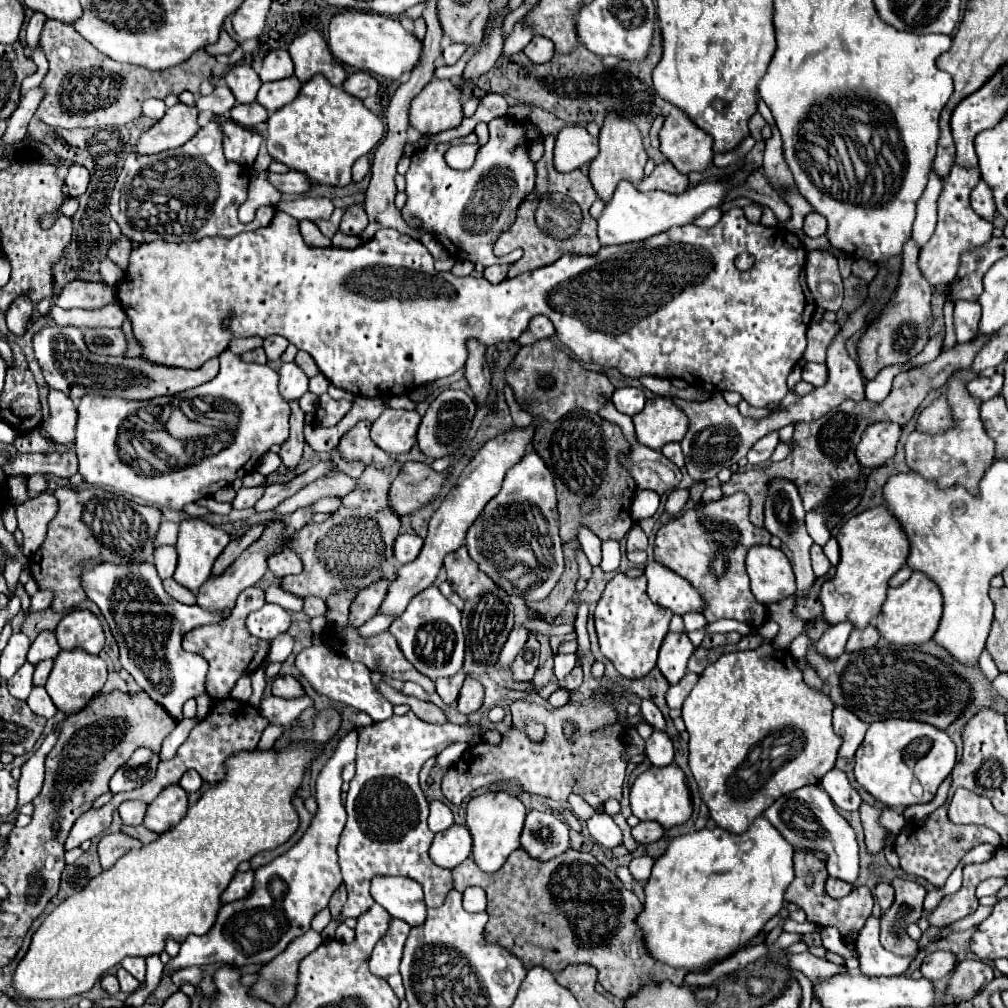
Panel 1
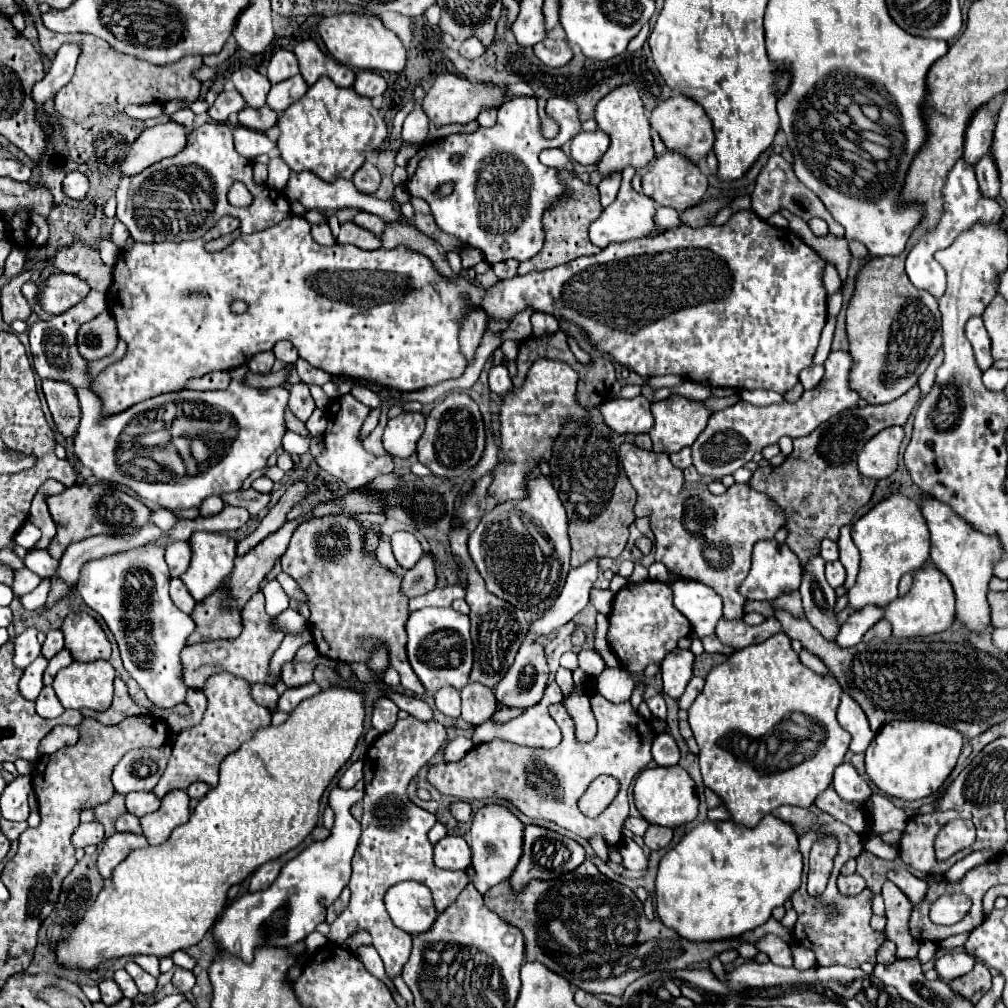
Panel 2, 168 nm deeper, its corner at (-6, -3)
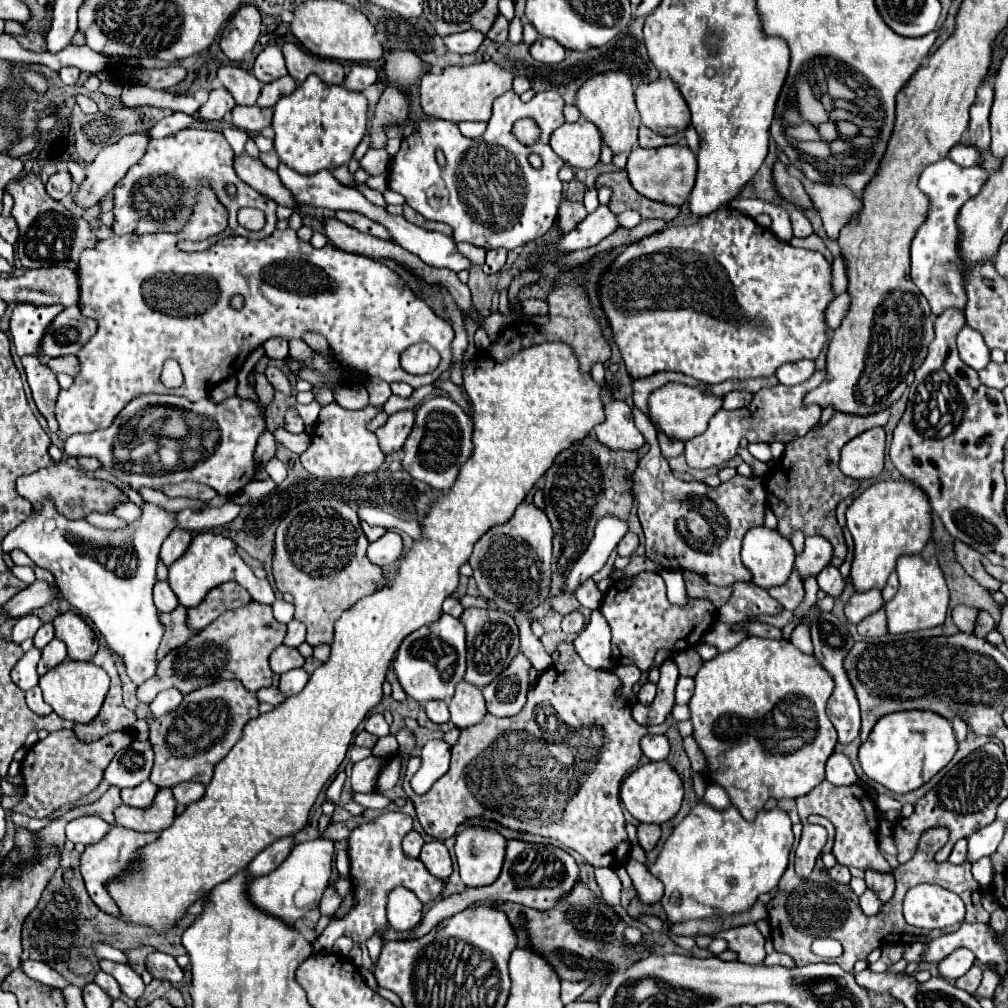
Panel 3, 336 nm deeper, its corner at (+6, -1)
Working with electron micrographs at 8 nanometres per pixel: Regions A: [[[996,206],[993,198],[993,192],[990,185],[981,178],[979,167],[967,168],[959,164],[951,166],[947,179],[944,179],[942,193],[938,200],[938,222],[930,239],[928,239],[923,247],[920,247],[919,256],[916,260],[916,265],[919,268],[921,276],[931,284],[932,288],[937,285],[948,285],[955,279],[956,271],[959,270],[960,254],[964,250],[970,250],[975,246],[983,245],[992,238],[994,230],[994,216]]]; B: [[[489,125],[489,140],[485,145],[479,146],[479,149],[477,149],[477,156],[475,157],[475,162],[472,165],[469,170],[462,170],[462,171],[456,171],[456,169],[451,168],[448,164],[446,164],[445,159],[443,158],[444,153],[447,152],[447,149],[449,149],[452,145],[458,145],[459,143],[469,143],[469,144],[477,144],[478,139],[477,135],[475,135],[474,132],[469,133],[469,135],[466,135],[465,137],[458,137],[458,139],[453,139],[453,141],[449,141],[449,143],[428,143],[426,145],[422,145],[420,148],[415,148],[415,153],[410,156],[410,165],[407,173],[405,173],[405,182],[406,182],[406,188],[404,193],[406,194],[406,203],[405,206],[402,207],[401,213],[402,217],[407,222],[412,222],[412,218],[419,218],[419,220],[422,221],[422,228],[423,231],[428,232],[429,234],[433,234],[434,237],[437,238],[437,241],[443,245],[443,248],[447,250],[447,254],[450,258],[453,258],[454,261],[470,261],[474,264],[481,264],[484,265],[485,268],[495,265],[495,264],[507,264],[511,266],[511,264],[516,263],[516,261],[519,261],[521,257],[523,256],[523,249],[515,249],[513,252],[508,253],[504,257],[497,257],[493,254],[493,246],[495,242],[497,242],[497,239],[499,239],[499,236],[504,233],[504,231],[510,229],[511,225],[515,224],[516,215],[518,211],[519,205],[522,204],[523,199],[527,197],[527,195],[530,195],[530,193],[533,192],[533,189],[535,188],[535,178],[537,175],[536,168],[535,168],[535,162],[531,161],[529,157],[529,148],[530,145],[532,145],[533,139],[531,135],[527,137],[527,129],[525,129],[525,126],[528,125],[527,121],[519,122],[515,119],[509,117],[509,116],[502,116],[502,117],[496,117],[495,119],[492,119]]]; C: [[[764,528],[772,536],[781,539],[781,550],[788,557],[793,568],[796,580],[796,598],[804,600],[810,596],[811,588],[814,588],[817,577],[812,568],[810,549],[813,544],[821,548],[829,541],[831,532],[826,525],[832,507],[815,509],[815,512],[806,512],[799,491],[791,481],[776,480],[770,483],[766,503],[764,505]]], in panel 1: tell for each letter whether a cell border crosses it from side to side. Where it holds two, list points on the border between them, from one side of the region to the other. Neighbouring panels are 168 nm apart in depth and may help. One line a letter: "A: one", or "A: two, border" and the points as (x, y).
A: two, border (980, 177), (969, 193), (969, 204), (980, 216), (991, 221)
B: one
C: two, border (806, 512), (806, 531), (814, 543)

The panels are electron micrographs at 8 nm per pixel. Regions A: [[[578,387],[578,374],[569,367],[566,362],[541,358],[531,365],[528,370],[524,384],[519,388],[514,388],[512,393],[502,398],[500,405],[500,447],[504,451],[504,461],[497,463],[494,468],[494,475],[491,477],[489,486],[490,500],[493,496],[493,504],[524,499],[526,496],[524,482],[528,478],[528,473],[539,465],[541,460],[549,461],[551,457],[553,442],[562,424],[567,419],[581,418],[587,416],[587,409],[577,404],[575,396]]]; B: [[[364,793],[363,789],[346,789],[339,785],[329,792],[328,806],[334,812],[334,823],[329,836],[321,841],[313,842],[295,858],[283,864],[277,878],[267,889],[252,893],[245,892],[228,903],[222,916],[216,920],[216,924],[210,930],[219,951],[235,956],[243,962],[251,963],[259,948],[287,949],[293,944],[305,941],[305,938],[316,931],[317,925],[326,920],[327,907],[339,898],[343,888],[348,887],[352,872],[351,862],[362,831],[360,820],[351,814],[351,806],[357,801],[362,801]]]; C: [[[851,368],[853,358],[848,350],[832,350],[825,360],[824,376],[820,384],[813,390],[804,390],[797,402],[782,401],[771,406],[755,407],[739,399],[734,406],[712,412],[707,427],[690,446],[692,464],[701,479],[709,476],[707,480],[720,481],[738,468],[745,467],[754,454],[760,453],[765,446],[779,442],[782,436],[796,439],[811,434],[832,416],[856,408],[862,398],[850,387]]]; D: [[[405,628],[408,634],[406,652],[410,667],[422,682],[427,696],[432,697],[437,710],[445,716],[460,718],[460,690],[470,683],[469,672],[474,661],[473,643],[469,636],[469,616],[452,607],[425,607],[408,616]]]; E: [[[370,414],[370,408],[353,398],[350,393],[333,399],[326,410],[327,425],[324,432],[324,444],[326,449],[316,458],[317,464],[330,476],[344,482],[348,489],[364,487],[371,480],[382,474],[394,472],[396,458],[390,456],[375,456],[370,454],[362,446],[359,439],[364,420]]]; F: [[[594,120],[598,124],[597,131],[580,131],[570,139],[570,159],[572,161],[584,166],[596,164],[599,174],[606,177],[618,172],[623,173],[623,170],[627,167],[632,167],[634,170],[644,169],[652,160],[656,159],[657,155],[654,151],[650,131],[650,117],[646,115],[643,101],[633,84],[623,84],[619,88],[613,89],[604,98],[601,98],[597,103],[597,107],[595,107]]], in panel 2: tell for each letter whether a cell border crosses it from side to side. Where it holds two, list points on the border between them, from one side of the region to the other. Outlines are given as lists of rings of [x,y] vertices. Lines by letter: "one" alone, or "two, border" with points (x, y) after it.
A: one
B: one
C: one
D: two, border (459, 691), (454, 686), (445, 685), (431, 696)
E: one
F: two, border (598, 129), (609, 138), (609, 143), (608, 148), (602, 154), (597, 164)

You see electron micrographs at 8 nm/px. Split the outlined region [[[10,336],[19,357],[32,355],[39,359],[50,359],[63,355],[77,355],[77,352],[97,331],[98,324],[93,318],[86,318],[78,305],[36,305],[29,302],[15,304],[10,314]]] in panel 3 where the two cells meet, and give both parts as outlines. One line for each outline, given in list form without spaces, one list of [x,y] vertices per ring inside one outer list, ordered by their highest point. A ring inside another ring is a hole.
[[[29,302],[15,304],[10,314],[10,336],[19,357],[32,355],[39,359],[40,344],[53,318],[60,314],[60,305],[36,305]]]
[[[78,305],[62,307],[61,313],[53,318],[40,344],[43,360],[77,355],[77,352],[97,331],[98,324],[93,318],[86,318]]]

